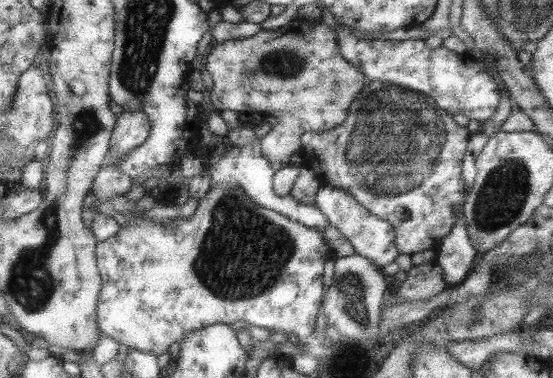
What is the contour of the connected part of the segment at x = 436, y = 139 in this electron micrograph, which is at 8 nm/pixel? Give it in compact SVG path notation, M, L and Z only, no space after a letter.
M369 81L352 104L344 124L334 130L303 135L302 166L315 170L324 183L350 192L372 215L390 221L400 254L412 257L425 251L434 258L433 245L442 242L456 225L454 210L458 206L460 211L463 209L467 190L462 181L462 160L471 134L467 127L456 124L453 116L431 96L392 83Z

